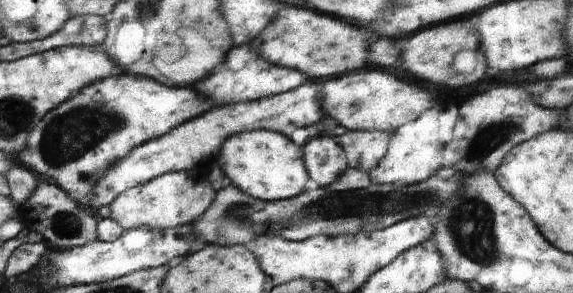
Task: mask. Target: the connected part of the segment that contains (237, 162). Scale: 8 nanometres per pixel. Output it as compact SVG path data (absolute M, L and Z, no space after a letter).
M249 130L230 137L220 150L217 163L232 184L253 198L277 202L297 197L311 186L304 149L290 137L271 130Z

